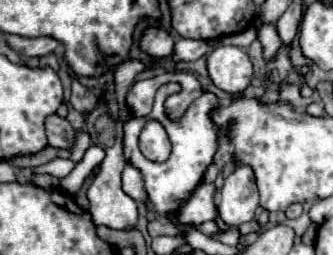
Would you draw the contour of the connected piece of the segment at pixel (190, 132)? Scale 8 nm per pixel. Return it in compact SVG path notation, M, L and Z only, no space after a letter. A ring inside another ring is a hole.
M166 83L162 85L158 91L156 91L156 99L154 99L154 109L150 115L146 117L140 117L140 119L130 119L126 125L124 125L124 155L126 155L126 161L130 165L134 165L136 169L140 169L142 177L144 177L144 185L146 185L146 193L148 193L148 199L150 199L150 207L160 215L160 217L168 217L172 215L178 205L200 185L202 181L202 175L206 171L206 167L212 163L212 157L216 153L216 147L218 147L218 133L216 133L216 127L210 119L210 111L218 105L218 99L212 95L212 93L204 93L202 97L198 97L196 101L190 103L188 111L184 113L184 117L178 121L178 123L172 123L168 121L166 113L164 113L164 101L168 95L172 93L180 93L180 85L178 83ZM148 121L158 121L160 125L164 125L168 137L170 137L170 143L172 143L172 153L170 157L164 161L164 163L154 163L154 161L148 161L142 153L140 153L140 147L138 147L138 137L140 137L140 131L142 127L148 123Z

